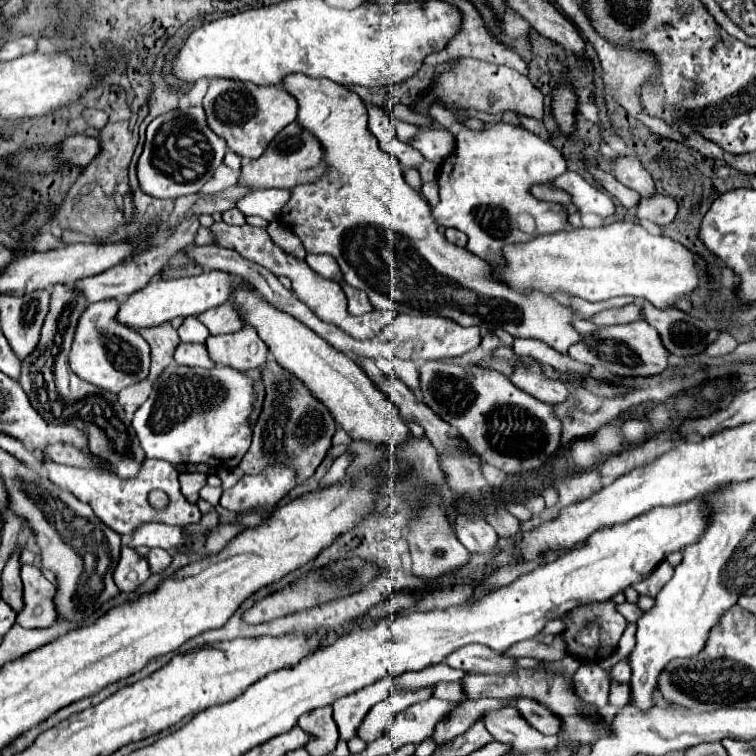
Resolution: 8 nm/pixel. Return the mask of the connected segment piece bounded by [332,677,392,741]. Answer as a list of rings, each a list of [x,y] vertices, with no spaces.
[[[386,677],[382,681],[376,681],[374,685],[368,685],[366,689],[360,689],[358,693],[352,693],[350,697],[338,699],[334,707],[334,721],[340,731],[340,741],[350,741],[366,713],[380,701],[388,697],[392,689],[392,679]]]

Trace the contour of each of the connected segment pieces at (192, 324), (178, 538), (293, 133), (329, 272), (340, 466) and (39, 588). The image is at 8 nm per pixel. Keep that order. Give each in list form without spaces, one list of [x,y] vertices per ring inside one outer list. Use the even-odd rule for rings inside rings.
[[[186,317],[186,321],[178,327],[178,335],[182,343],[204,343],[210,333],[196,317]]]
[[[152,523],[152,525],[140,525],[138,533],[132,533],[132,541],[128,543],[130,547],[162,547],[166,551],[174,551],[176,547],[184,545],[184,535],[182,527],[172,527],[172,525],[162,525],[162,523]]]
[[[298,123],[288,125],[274,137],[274,141],[266,147],[266,153],[254,161],[244,161],[238,185],[250,187],[250,189],[290,189],[298,183],[310,183],[318,177],[322,177],[324,165],[322,165],[322,147],[320,143],[304,131]]]
[[[306,255],[306,263],[320,277],[324,277],[324,279],[332,277],[338,283],[342,281],[342,273],[340,273],[338,263],[334,261],[334,257],[330,257],[330,255]]]
[[[344,453],[342,457],[338,457],[334,461],[334,465],[330,467],[330,471],[322,477],[320,481],[320,487],[332,487],[336,483],[340,483],[344,479],[344,473],[346,473],[346,465],[350,465],[350,453]]]
[[[22,565],[24,609],[18,613],[16,623],[24,629],[46,629],[56,621],[54,595],[56,585],[46,581],[34,565]]]

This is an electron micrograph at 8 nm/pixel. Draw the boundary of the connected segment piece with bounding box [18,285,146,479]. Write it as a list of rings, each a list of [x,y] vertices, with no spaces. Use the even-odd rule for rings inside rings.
[[[54,285],[50,313],[46,315],[40,343],[24,359],[24,371],[18,381],[24,387],[32,407],[46,423],[68,423],[82,429],[88,435],[90,449],[94,451],[94,455],[112,463],[120,479],[128,479],[138,473],[138,467],[146,459],[132,429],[132,423],[126,419],[126,413],[114,393],[78,379],[68,365],[74,329],[84,309],[86,299],[80,293],[74,293],[68,285]]]

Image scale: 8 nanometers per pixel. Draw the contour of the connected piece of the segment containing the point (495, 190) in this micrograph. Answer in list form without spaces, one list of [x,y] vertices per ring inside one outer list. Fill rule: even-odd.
[[[462,121],[456,125],[456,149],[438,169],[440,201],[432,207],[432,217],[438,225],[464,231],[468,235],[468,251],[494,265],[502,261],[502,245],[568,229],[562,205],[538,201],[528,193],[532,185],[552,181],[566,171],[566,161],[554,145],[542,141],[522,125],[500,121],[486,123],[480,131],[466,127]],[[520,213],[532,215],[532,233],[518,227]]]

